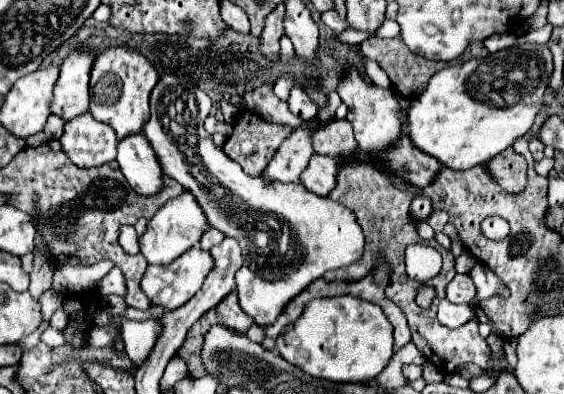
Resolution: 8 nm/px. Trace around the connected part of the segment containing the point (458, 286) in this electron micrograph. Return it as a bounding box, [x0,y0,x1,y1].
[447,274,475,304]

